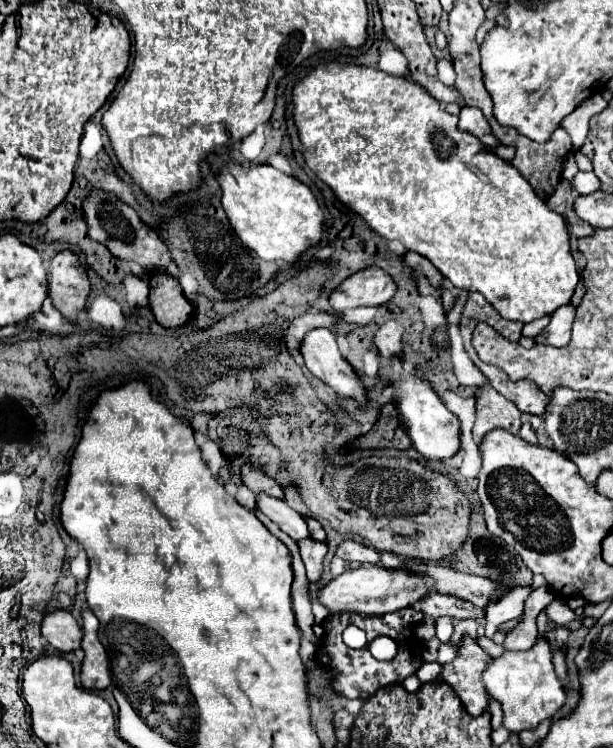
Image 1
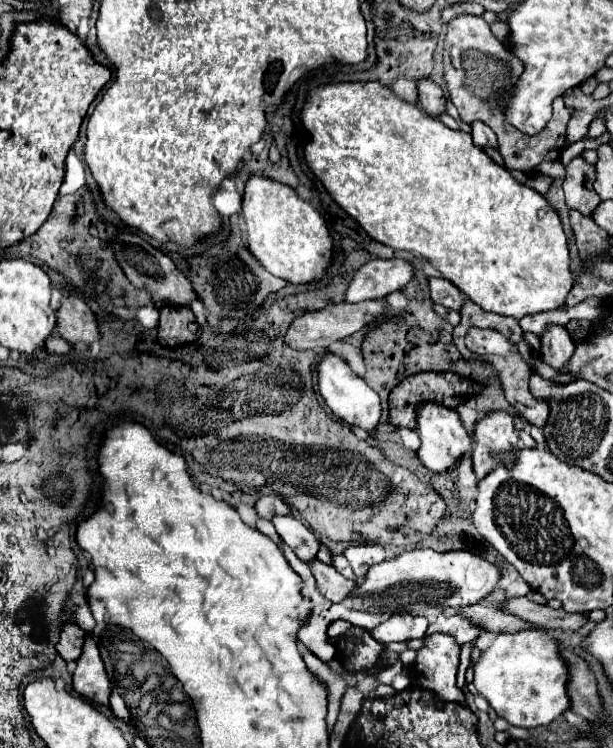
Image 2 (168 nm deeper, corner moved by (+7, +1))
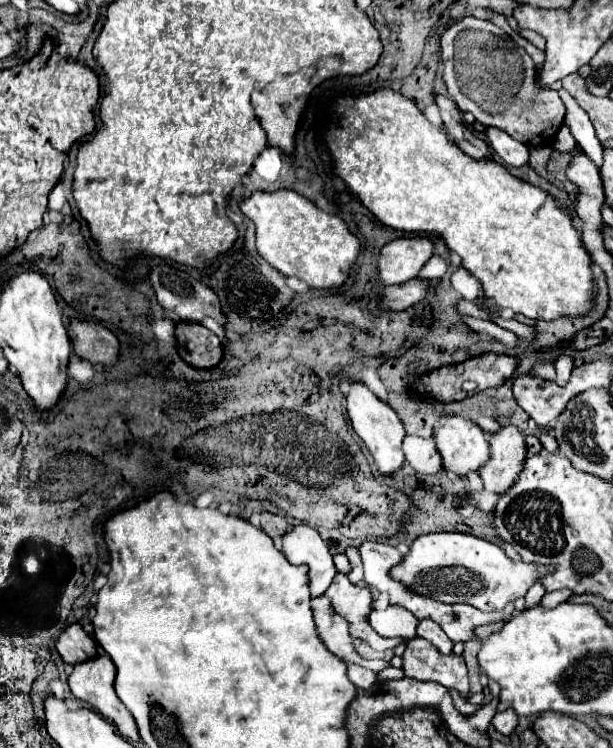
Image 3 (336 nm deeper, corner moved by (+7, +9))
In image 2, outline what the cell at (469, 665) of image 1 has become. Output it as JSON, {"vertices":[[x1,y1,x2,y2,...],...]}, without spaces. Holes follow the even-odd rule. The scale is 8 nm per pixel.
{"vertices":[[429,635,425,645,417,649,413,669,419,687,433,691,443,701,465,705,465,695,457,687,459,651,461,649,451,635]]}

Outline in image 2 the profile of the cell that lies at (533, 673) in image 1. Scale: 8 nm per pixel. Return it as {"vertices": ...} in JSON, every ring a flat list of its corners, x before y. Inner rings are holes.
{"vertices":[[531,627,517,633,499,633,491,643,491,647,487,647,481,653,479,663,475,667,473,685,489,701,489,705,495,709,499,717,507,719,513,727,533,729,549,725,571,707,571,699,567,695,567,681,569,681,569,669,561,655,561,639,555,635,555,631]]}

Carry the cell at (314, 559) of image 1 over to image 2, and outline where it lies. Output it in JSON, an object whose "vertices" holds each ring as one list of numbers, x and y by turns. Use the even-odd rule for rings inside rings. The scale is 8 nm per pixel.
{"vertices":[[317,561,315,565,311,565,311,571,317,579,317,589,331,601,331,603,341,603,343,599,347,599,351,595,351,591,355,589,353,581,347,581,343,575,339,575,331,565,323,565,321,561]]}

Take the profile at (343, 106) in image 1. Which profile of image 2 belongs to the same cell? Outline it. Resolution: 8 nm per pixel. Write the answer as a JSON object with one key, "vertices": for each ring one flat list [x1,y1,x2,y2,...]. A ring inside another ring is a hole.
{"vertices":[[377,81,371,83,339,83,339,85,325,85,319,87,313,95,309,95,303,113,301,113,305,129,311,133,311,141,305,145,305,161,311,167,311,171,321,179,329,195,337,201,339,207,343,207,351,217,359,221,359,225,379,243,389,245,393,249,403,251,415,251,421,257,429,259,431,265,451,283,455,283,473,303,477,303,481,309,521,319,525,315,535,315,551,309,559,309,565,305,567,293,571,291,575,283,575,275,571,271,571,257,569,257,569,245,567,237,563,233,561,219,557,211,547,203,543,195,539,195,535,189,517,183,505,167,497,165,491,157,485,155,481,147,477,147,469,133,465,131,453,131,445,127,439,119,427,115,423,109,409,105,401,97,397,97,389,87,379,85]]}

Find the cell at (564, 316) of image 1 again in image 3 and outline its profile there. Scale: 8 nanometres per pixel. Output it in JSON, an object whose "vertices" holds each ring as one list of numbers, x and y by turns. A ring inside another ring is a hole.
{"vertices":[[559,355,555,359,555,369,557,369,557,381,559,381,559,385,567,385,571,369,573,369,573,359,569,355]]}

